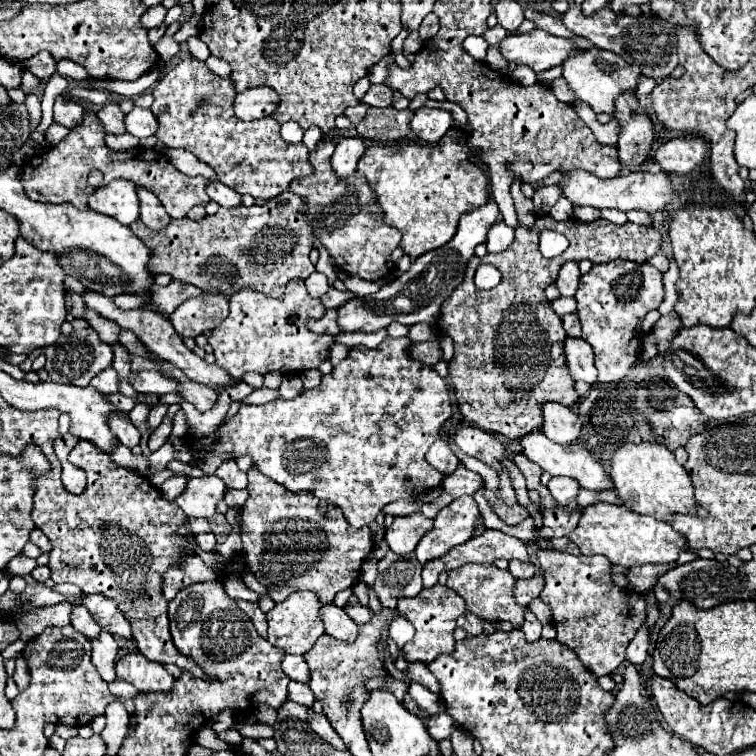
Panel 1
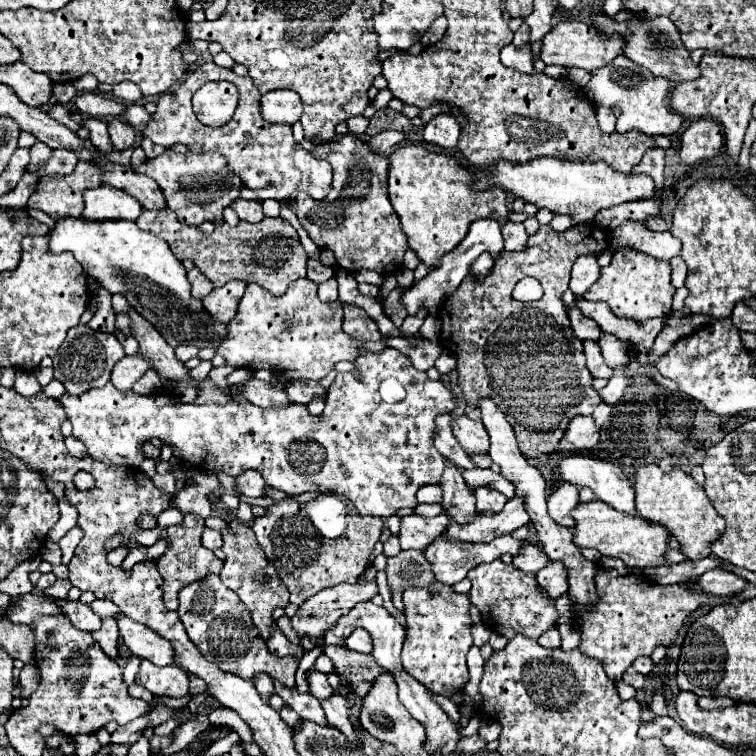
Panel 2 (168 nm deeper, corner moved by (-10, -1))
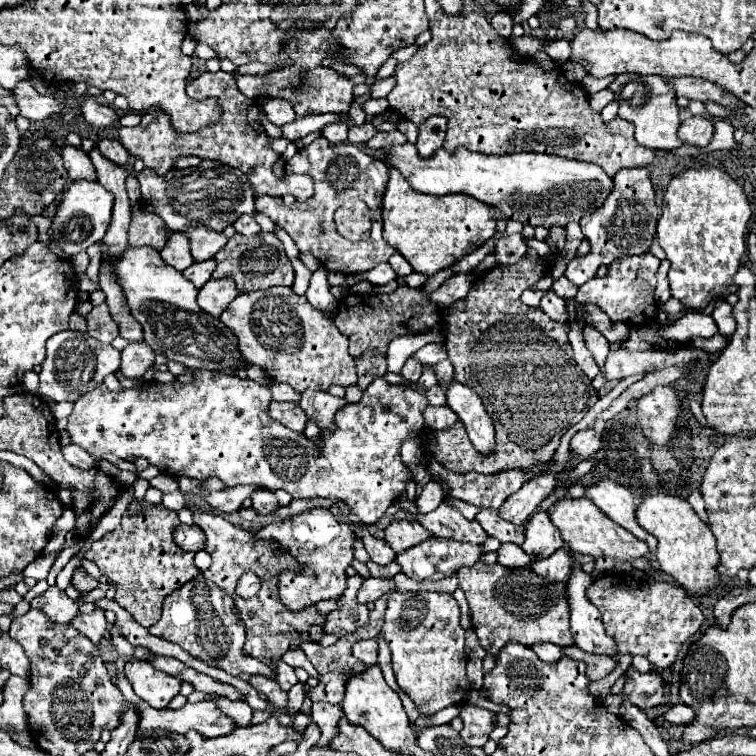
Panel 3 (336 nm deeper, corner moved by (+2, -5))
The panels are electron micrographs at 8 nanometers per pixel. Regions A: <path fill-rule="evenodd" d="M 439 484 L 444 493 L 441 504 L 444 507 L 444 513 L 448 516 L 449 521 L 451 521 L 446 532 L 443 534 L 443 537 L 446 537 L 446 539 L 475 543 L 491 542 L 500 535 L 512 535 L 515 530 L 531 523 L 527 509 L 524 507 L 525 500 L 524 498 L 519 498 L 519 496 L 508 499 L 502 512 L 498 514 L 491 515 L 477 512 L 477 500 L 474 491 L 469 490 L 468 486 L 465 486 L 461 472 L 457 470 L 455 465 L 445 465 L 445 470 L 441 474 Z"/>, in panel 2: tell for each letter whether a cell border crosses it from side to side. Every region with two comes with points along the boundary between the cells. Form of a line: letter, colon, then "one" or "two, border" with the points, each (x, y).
A: two, border (477, 512), (474, 519), (467, 524), (451, 522)

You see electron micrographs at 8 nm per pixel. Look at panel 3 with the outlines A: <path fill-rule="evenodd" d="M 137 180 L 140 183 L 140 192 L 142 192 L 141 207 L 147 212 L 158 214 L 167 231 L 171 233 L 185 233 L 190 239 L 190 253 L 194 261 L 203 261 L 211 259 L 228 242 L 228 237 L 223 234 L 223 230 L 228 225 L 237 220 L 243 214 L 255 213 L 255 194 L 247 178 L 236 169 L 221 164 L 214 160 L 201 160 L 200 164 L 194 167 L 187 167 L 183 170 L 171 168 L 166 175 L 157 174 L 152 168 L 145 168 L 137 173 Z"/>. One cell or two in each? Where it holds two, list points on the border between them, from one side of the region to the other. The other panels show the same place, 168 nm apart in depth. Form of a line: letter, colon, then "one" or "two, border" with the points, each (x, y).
A: two, border (185, 232), (189, 227), (205, 226), (221, 233)

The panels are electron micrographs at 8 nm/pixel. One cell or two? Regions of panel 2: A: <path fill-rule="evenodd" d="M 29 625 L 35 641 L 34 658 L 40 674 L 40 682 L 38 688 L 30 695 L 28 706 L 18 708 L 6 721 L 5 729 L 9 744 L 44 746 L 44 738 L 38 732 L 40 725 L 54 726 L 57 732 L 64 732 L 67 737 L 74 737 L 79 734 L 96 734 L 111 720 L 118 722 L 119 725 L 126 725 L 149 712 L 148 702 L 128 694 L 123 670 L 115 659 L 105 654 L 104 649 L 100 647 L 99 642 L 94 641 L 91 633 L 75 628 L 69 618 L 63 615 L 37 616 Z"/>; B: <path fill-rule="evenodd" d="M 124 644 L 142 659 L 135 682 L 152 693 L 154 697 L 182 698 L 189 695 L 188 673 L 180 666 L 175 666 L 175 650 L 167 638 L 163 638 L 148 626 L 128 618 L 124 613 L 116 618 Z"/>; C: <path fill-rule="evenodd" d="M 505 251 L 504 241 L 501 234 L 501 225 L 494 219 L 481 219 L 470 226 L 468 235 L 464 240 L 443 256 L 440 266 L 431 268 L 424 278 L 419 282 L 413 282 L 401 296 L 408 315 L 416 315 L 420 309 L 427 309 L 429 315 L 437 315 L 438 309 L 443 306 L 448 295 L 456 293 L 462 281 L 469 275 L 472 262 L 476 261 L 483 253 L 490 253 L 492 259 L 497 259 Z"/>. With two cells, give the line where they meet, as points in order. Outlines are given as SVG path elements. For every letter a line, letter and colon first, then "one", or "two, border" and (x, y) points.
A: one
B: two, border (142, 659), (149, 659), (156, 665), (161, 666), (174, 665)
C: one

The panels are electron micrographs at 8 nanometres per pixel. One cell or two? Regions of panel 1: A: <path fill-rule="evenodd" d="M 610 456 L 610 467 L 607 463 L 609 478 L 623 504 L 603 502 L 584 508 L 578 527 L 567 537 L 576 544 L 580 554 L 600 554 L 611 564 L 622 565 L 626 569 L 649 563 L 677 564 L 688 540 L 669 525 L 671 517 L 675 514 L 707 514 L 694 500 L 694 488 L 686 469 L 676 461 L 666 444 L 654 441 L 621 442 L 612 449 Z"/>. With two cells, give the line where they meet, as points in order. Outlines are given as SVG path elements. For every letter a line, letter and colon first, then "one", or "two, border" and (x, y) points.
A: two, border (622, 504), (634, 512), (653, 516), (668, 522)

